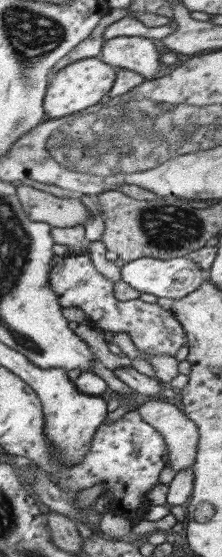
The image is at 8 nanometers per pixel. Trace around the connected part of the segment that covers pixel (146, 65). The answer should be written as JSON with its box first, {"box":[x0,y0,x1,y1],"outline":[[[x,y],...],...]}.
{"box":[97,36,163,80],"outline":[[[118,36],[102,43],[97,58],[114,69],[125,68],[151,80],[163,65],[157,60],[153,39],[142,36]]]}

